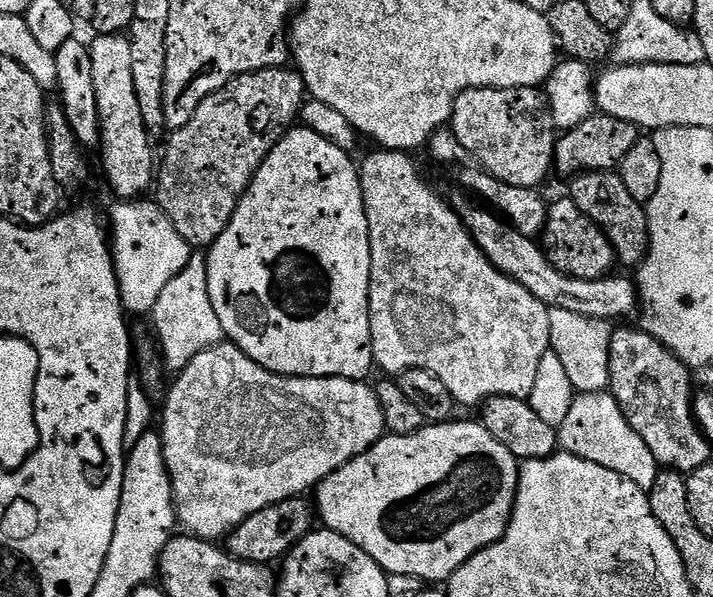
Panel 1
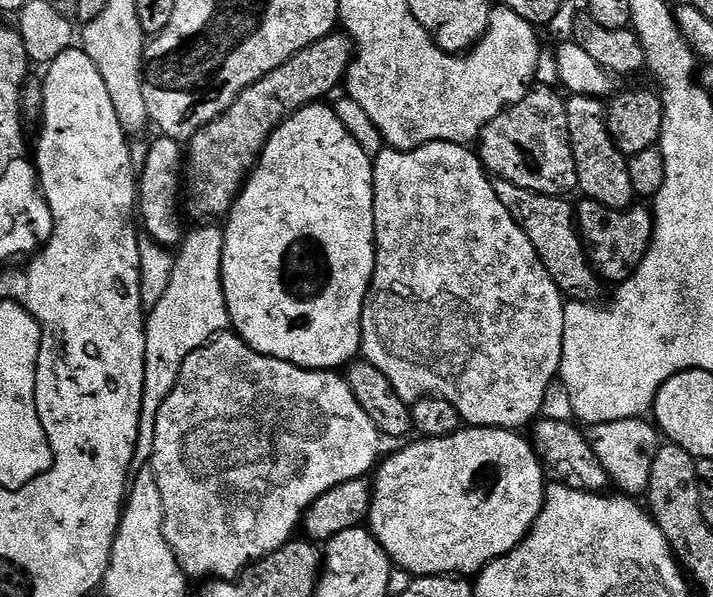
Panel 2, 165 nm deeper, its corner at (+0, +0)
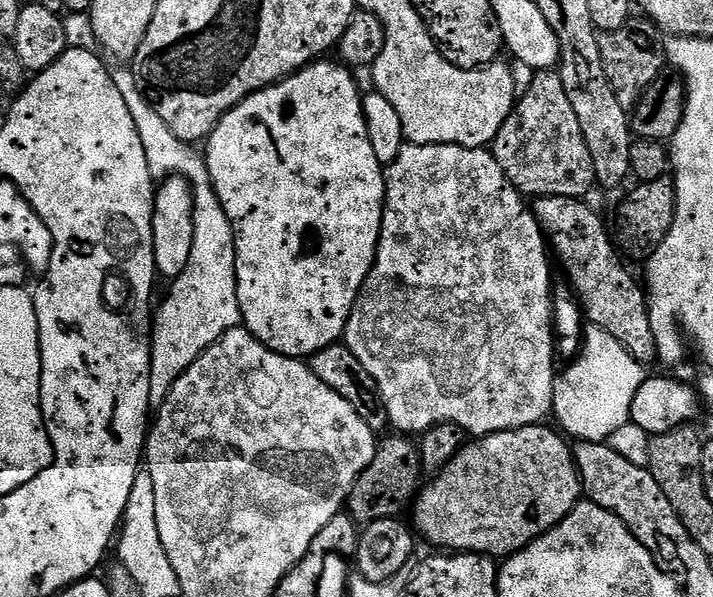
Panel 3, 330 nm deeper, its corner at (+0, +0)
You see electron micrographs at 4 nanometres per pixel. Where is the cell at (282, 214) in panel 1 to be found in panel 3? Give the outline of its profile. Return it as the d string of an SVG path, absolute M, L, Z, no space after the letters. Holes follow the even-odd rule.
M328 58L313 62L299 72L285 76L276 84L246 97L238 106L218 122L218 126L206 141L206 159L210 170L210 182L222 202L222 210L232 223L236 235L236 281L238 282L238 306L243 327L255 340L261 340L271 352L293 358L310 358L318 350L337 343L343 337L344 328L352 313L354 302L366 282L376 260L380 241L380 227L384 217L384 174L385 165L378 162L374 146L370 146L370 134L366 130L364 97L356 85L353 69L343 63L331 64Z

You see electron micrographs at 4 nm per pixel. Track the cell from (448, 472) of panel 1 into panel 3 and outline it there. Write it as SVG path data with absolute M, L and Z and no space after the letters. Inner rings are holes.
M531 424L465 443L462 451L431 477L432 484L425 483L421 487L414 501L415 531L419 535L421 532L430 543L437 544L440 550L478 552L481 556L507 558L514 552L522 552L542 533L556 528L558 522L562 522L562 518L581 503L582 489L569 441L559 431L551 432L544 427L548 426Z

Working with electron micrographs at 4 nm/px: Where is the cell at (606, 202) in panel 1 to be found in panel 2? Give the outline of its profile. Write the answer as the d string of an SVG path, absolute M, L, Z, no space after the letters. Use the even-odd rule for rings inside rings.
M569 95L566 100L566 126L570 130L579 191L584 191L587 199L607 208L633 207L636 191L634 186L630 186L628 157L622 155L612 141L605 101L598 97Z

